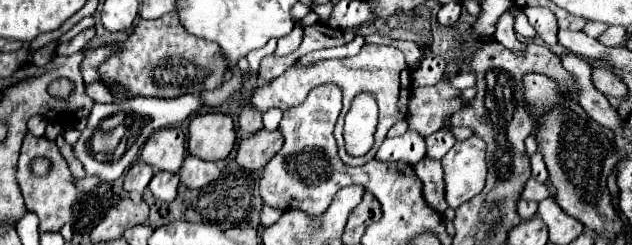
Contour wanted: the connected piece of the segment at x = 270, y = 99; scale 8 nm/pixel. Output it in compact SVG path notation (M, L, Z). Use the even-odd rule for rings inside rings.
M364 43L362 51L356 57L346 57L346 59L332 59L332 61L318 61L310 67L290 67L284 75L280 75L278 79L270 81L264 87L258 87L254 91L254 95L250 99L246 99L246 105L254 107L260 113L266 113L268 109L282 109L288 111L290 107L296 107L300 103L304 103L306 95L310 89L314 89L316 85L322 83L334 83L342 89L344 95L344 109L342 109L342 125L336 125L334 129L334 137L338 141L338 155L346 165L364 165L370 159L374 159L380 143L386 139L388 129L406 117L408 113L408 99L412 95L412 83L410 83L410 69L404 61L404 53L396 47L388 47L388 45L374 45L374 43ZM360 91L370 91L376 95L378 107L380 107L380 117L378 117L378 129L376 129L376 141L374 147L364 155L364 157L350 157L344 149L344 139L342 139L342 127L344 127L344 115L350 109L350 101L354 99L356 93Z

